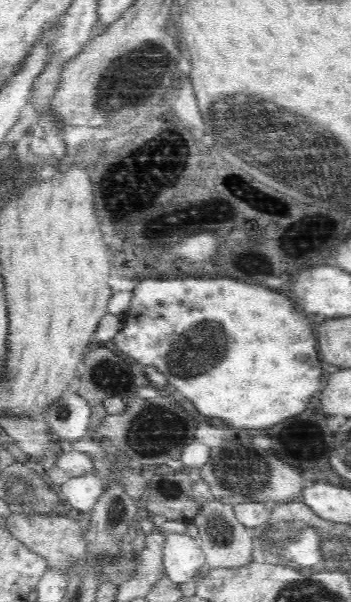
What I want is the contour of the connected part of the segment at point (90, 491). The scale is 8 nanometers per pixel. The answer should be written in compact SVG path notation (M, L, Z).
M92 472L71 477L71 479L59 485L57 490L68 506L78 508L78 510L91 510L106 487L106 484L98 476L94 476Z

